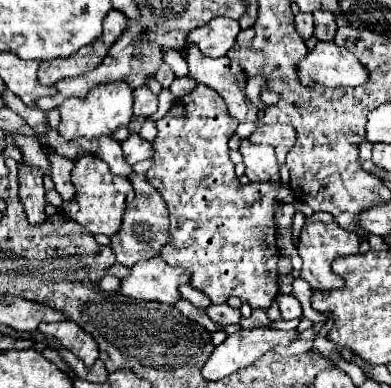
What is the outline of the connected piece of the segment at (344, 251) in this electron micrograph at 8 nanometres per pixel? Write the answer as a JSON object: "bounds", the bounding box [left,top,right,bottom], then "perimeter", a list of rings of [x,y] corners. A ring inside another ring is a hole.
{"bounds":[297,221,359,291],"perimeter":[[[335,221],[333,223],[311,223],[311,225],[305,225],[299,245],[297,245],[297,251],[299,251],[299,257],[303,259],[301,279],[305,279],[313,291],[333,291],[333,289],[341,289],[345,279],[331,271],[331,263],[337,257],[357,255],[359,253],[359,237],[353,231],[341,229]]]}

